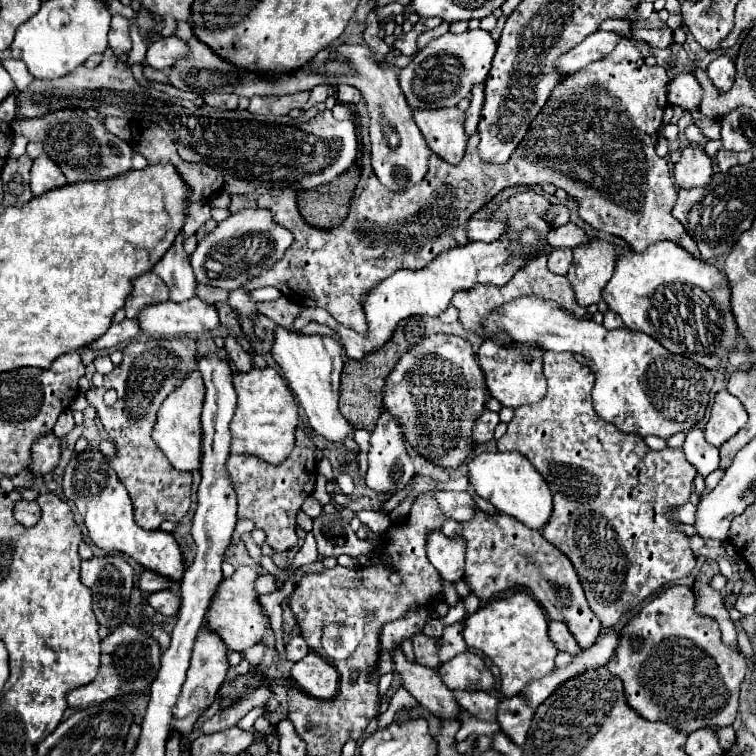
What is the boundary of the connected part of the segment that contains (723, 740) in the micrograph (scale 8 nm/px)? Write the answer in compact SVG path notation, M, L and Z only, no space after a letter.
M725 726L725 728L717 730L717 740L719 740L719 746L721 746L723 750L727 750L727 748L733 746L733 742L735 742L735 730L733 730L731 726Z

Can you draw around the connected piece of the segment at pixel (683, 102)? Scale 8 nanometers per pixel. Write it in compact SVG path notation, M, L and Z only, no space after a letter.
M677 74L671 82L669 82L669 92L667 92L667 100L673 106L681 106L687 112L695 112L697 106L701 104L701 84L697 82L697 78L693 74Z

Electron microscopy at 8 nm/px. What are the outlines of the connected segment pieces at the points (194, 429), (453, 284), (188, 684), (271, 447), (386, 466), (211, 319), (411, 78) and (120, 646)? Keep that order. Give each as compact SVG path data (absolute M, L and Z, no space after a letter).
M199 370L191 372L183 384L173 390L159 408L157 424L153 428L153 440L169 458L173 468L195 472L201 466L201 410L203 410L203 378Z
M503 236L501 240L495 240L491 244L487 244L487 242L469 242L467 246L457 246L457 248L451 248L451 250L439 254L431 264L427 264L421 270L397 270L393 276L389 276L383 282L379 282L379 286L373 286L373 290L367 292L363 296L363 302L361 302L363 310L365 310L365 318L367 318L367 334L359 334L359 332L355 332L355 330L351 330L351 328L347 328L343 324L337 324L335 318L331 318L331 314L327 314L321 308L303 308L303 314L300 314L294 320L294 329L298 331L310 323L310 321L329 326L329 328L333 328L341 336L341 342L343 342L343 348L345 348L347 356L353 358L353 360L361 360L369 352L379 350L387 340L391 340L391 336L397 330L397 324L403 318L409 318L409 316L439 316L443 310L447 310L447 306L449 306L449 302L451 302L455 292L471 290L477 284L503 286L503 284L509 282L509 278L513 278L513 274L521 266L523 266L523 258L515 258L513 256L513 252L511 252L511 238L509 236Z
M201 628L197 638L195 638L195 648L193 648L193 656L191 656L191 666L187 670L187 680L181 688L181 694L173 706L173 716L175 718L185 718L187 714L195 712L195 710L205 710L213 704L215 692L219 690L221 682L225 680L229 670L229 662L227 662L227 648L221 642L221 638L217 634L211 634L207 628Z
M253 368L247 374L235 374L233 384L237 390L237 410L231 422L231 454L253 454L269 464L281 464L293 450L297 430L297 402L275 368Z
M383 412L375 424L375 430L371 432L371 448L369 448L369 470L367 470L367 486L377 494L397 494L401 492L407 482L413 478L413 462L405 452L405 436L401 426L395 422L395 418L387 412Z
M199 298L185 302L157 302L147 306L137 316L139 328L147 336L175 336L175 334L199 334L205 330L215 330L219 326L215 306L205 304Z
M467 30L463 34L443 34L433 38L423 50L419 50L407 68L399 72L399 84L413 110L447 108L457 106L459 100L471 94L471 88L483 82L491 70L497 44L485 30Z
M121 624L101 642L101 668L93 682L71 690L67 702L71 708L87 708L89 704L99 704L111 698L123 698L131 694L143 694L151 682L157 678L161 662L161 648L149 632L143 632L135 626Z

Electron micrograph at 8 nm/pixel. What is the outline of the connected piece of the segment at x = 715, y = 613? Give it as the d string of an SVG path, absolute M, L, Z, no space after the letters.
M697 580L693 584L693 592L695 592L695 610L699 615L709 616L713 620L717 620L719 628L721 628L721 634L723 634L723 640L727 646L735 648L735 638L737 638L737 632L735 632L735 626L729 618L729 612L727 608L723 606L723 598L717 590L713 590L709 584Z

